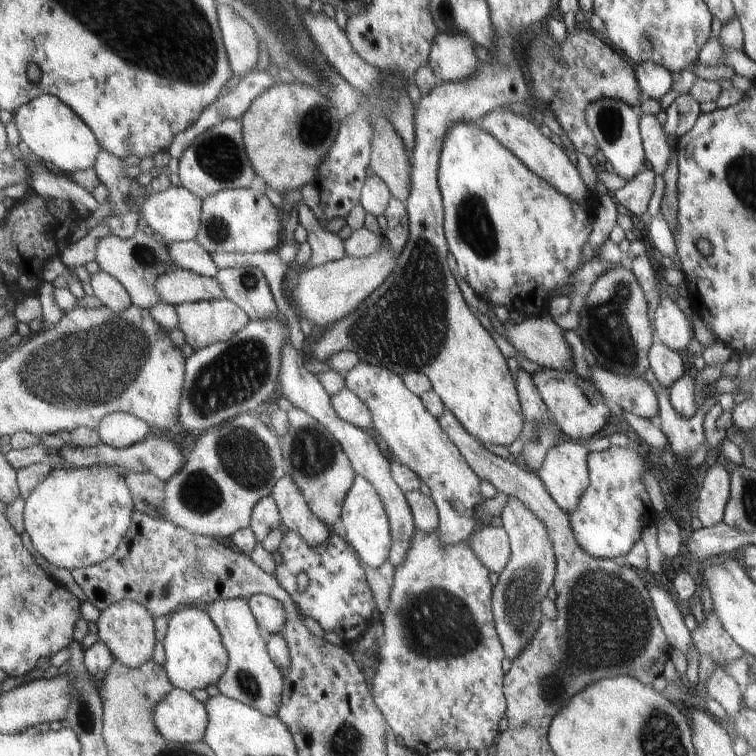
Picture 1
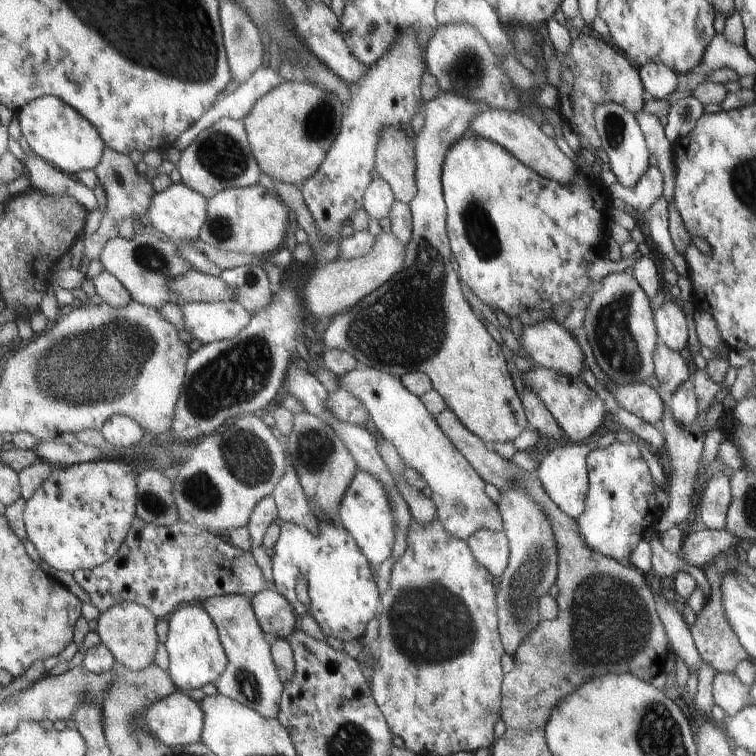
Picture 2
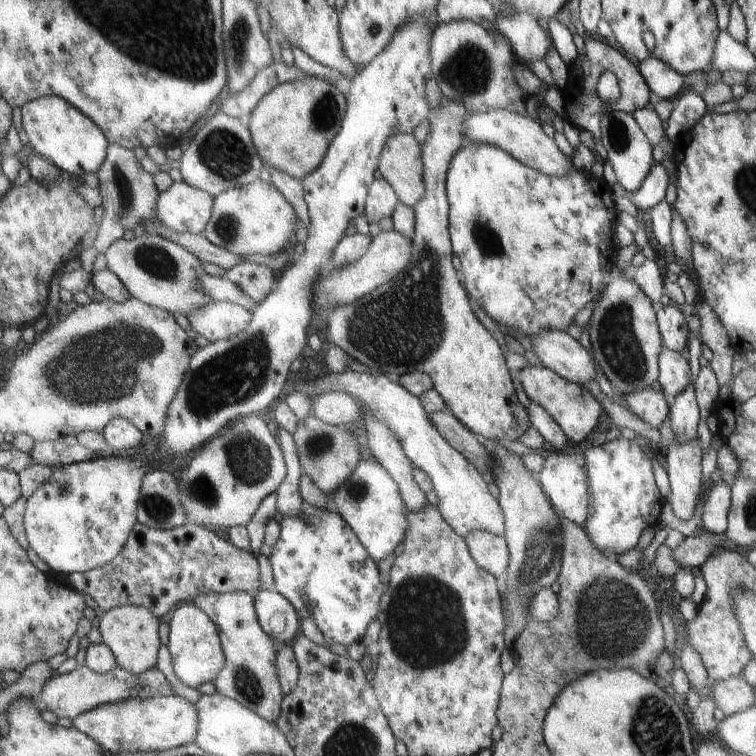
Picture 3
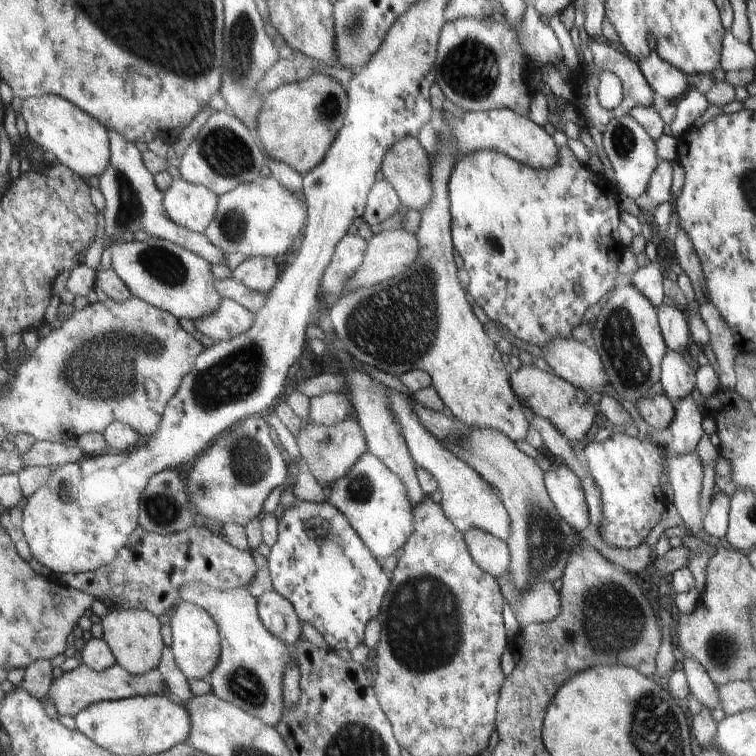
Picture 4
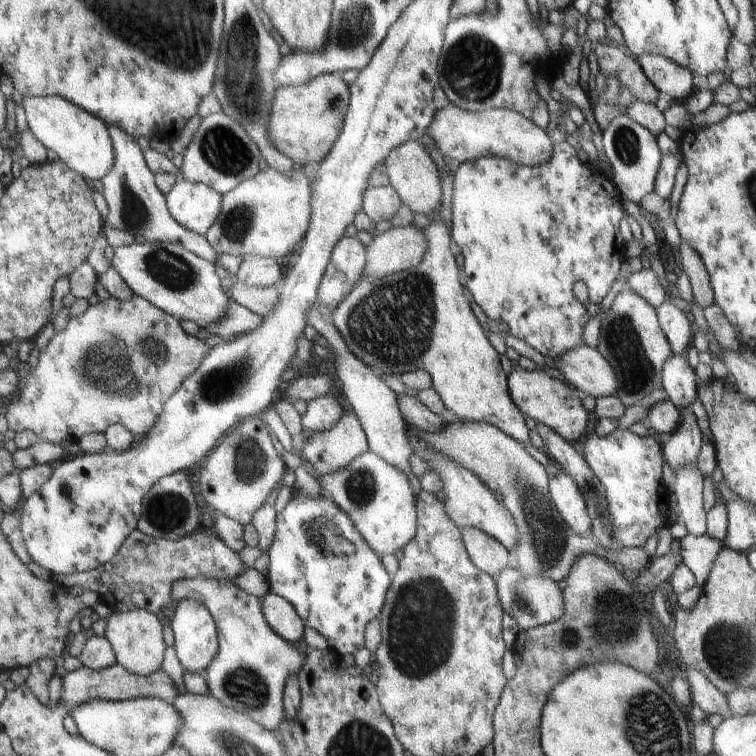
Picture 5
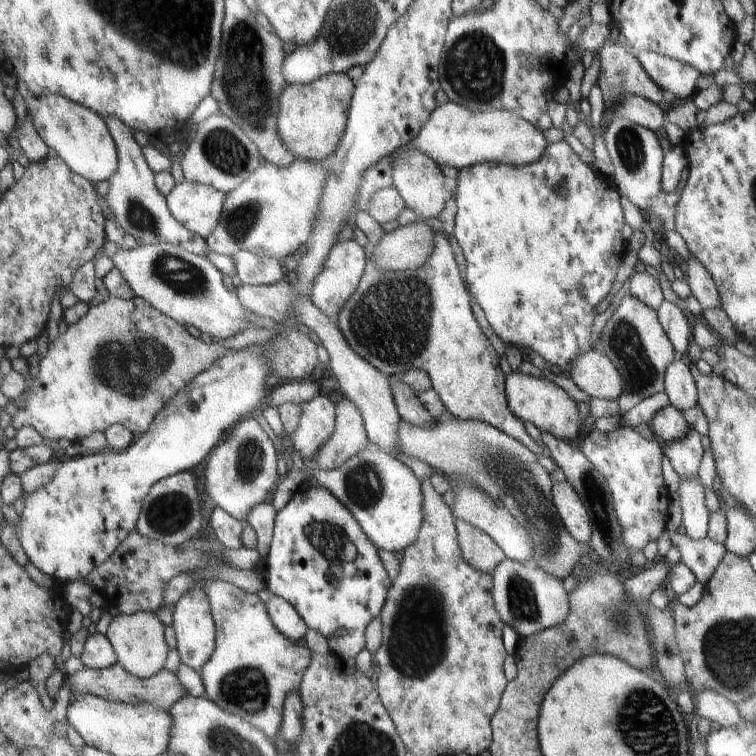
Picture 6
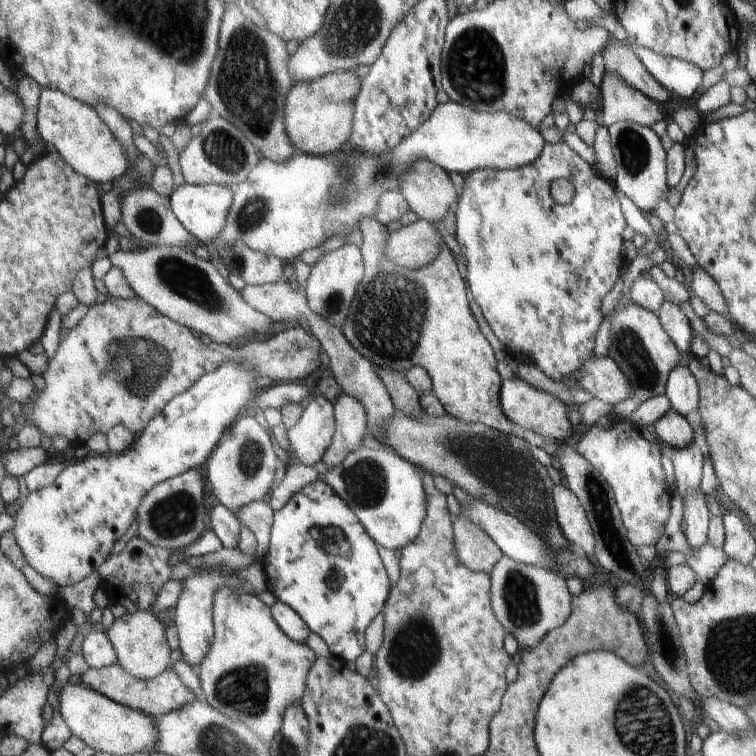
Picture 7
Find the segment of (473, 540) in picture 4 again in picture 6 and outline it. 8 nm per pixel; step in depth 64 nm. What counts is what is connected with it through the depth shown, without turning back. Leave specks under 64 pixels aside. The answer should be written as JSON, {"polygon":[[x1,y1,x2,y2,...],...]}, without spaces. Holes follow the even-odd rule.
{"polygon":[[456,520,456,525,465,560,477,570,492,573,507,558,502,547,485,531,463,520]]}

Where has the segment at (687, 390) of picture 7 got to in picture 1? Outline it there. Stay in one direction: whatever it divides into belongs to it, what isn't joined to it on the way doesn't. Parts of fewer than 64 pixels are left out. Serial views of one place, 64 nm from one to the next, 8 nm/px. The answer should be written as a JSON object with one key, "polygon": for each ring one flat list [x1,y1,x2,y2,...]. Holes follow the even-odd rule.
{"polygon":[[651,343,651,348,647,352,647,362,657,382,666,389,675,380,679,380,685,371,679,354,663,343]]}

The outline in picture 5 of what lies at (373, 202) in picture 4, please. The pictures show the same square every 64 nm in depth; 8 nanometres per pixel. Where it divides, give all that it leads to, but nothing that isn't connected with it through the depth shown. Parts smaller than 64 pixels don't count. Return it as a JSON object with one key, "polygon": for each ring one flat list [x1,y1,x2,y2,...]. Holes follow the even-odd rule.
{"polygon":[[393,185,371,187,365,194,364,211,376,223,391,220,402,204,402,198]]}

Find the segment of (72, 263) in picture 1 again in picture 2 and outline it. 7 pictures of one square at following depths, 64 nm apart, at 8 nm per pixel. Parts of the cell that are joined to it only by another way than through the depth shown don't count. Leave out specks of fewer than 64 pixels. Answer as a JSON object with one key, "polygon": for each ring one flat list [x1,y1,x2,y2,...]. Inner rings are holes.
{"polygon":[[108,147,101,164,94,168,93,171,99,177,100,184,105,192,107,207,103,210,99,228,90,236,83,239,83,255,88,259,98,258,103,254,103,248,109,240,119,238,118,225,127,218,138,219,140,216,149,214,149,207,157,194,152,180,147,180,145,174,139,174,135,162,131,160,129,154,117,152,115,148]]}

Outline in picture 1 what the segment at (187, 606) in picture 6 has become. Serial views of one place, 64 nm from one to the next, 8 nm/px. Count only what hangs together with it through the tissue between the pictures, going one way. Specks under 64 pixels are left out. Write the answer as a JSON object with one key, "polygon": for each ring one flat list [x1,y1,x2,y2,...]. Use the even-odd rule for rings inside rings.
{"polygon":[[185,607,171,616,164,640,167,674,174,686,189,692,217,685,227,672,230,658,221,631,203,607]]}

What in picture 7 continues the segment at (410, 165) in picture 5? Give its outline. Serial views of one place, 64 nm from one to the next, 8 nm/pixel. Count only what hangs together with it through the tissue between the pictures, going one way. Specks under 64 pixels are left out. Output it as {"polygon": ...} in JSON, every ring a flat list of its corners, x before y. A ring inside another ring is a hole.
{"polygon":[[426,158,417,162,409,174,405,174,401,192,418,220,425,219,432,223,442,221,449,209,460,201,449,173,442,165]]}

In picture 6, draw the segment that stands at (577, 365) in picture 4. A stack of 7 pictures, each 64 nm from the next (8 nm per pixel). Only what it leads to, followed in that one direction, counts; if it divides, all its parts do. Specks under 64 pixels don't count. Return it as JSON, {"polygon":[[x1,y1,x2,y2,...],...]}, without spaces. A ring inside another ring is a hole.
{"polygon":[[597,349,579,354,569,364,569,378,589,398,617,400,621,394,621,378,611,362]]}

